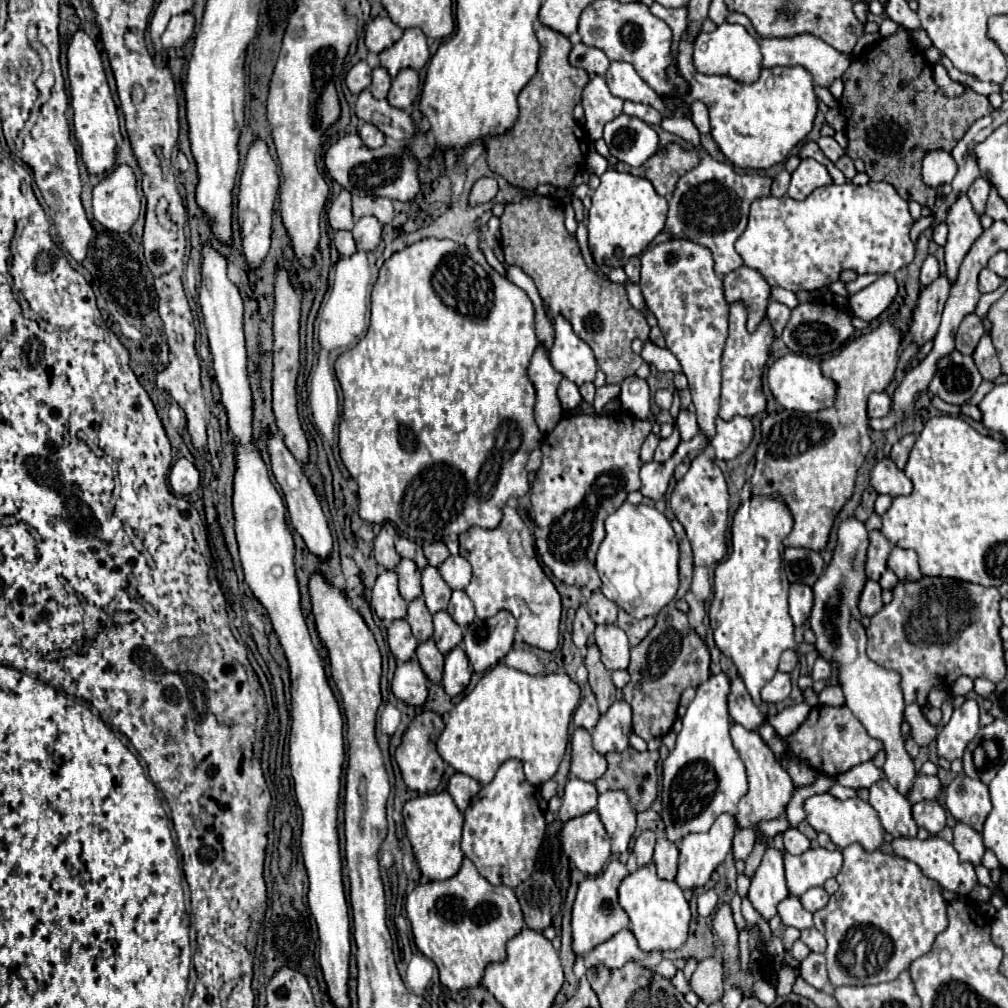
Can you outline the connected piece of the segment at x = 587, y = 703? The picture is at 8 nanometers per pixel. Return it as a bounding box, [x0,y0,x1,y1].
[574,693,600,731]

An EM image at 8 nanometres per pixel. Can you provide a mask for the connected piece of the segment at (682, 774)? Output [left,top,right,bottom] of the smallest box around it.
[662,673,748,843]

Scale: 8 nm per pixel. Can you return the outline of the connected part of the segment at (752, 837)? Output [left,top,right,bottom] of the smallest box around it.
[732,829,758,861]

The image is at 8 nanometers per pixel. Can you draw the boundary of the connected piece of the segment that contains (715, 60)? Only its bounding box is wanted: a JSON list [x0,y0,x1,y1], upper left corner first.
[694,23,762,83]

